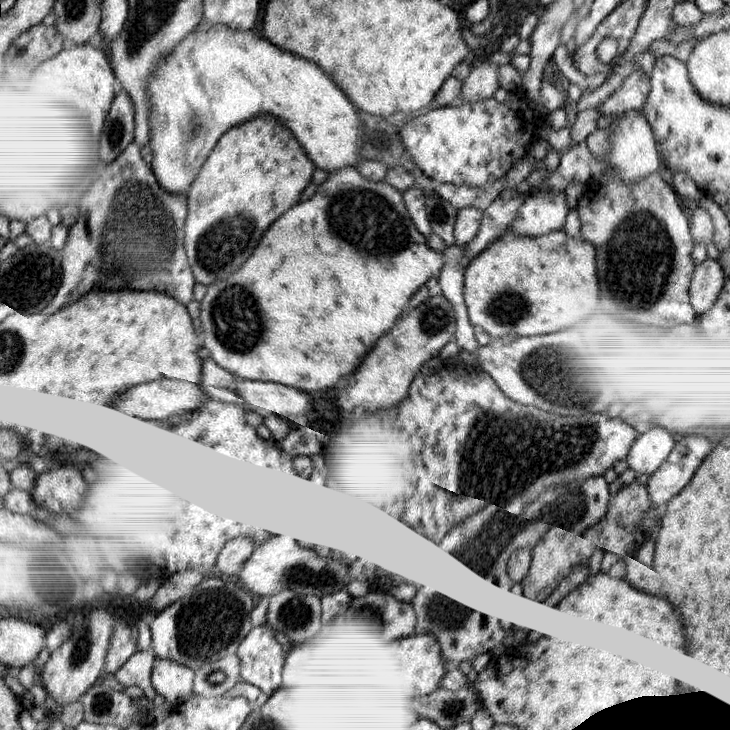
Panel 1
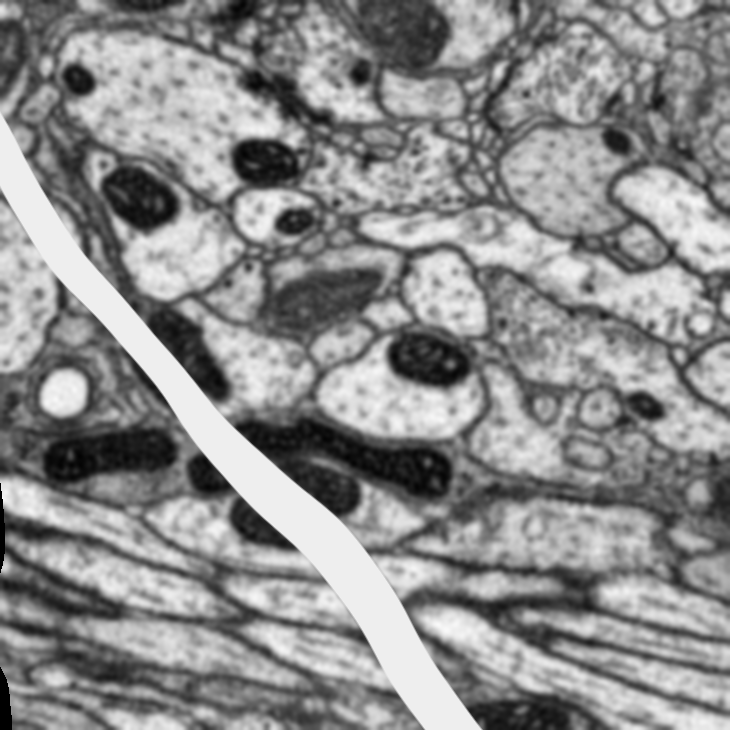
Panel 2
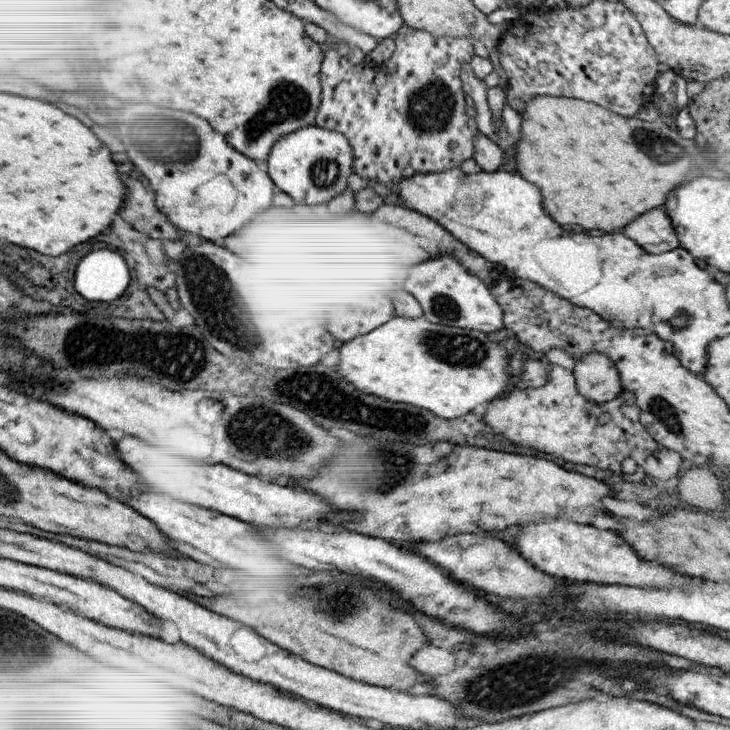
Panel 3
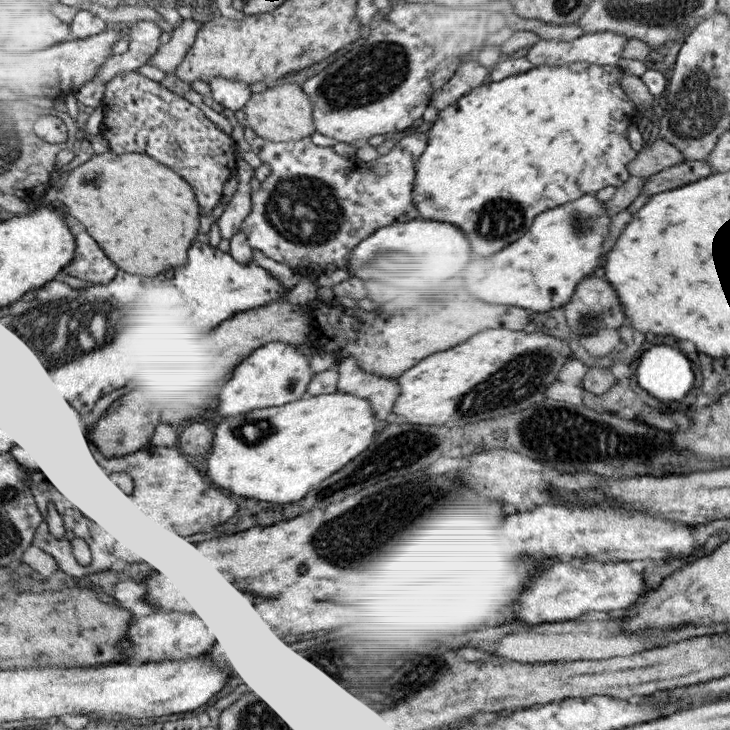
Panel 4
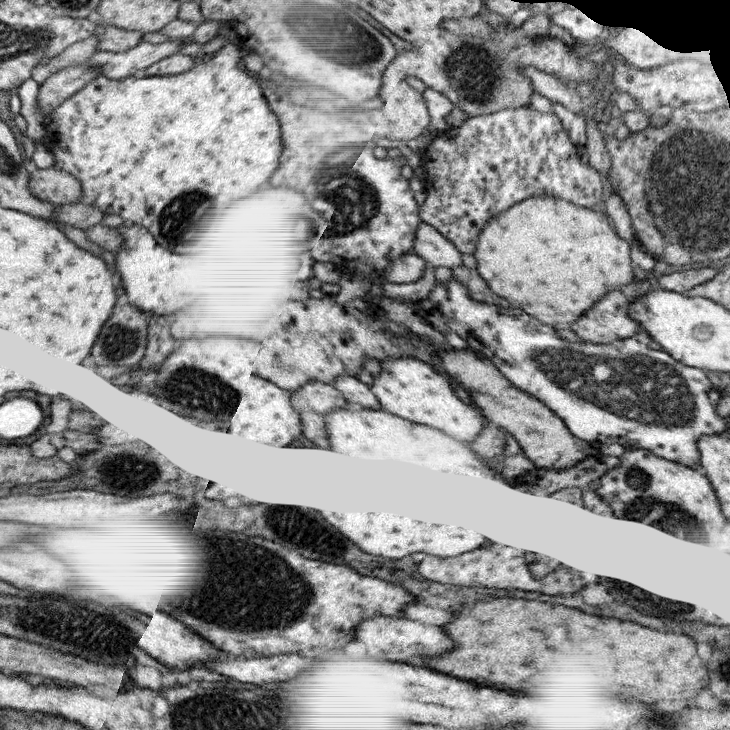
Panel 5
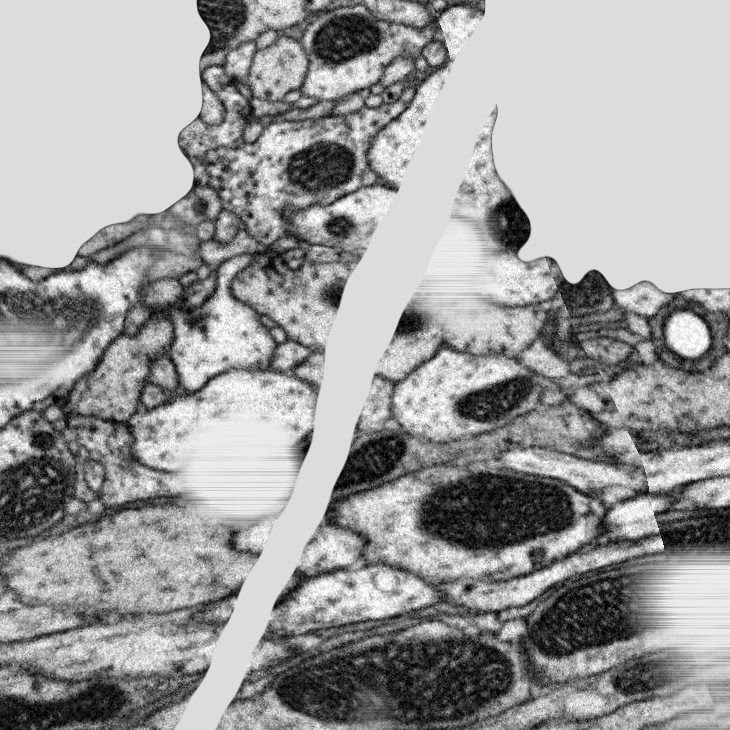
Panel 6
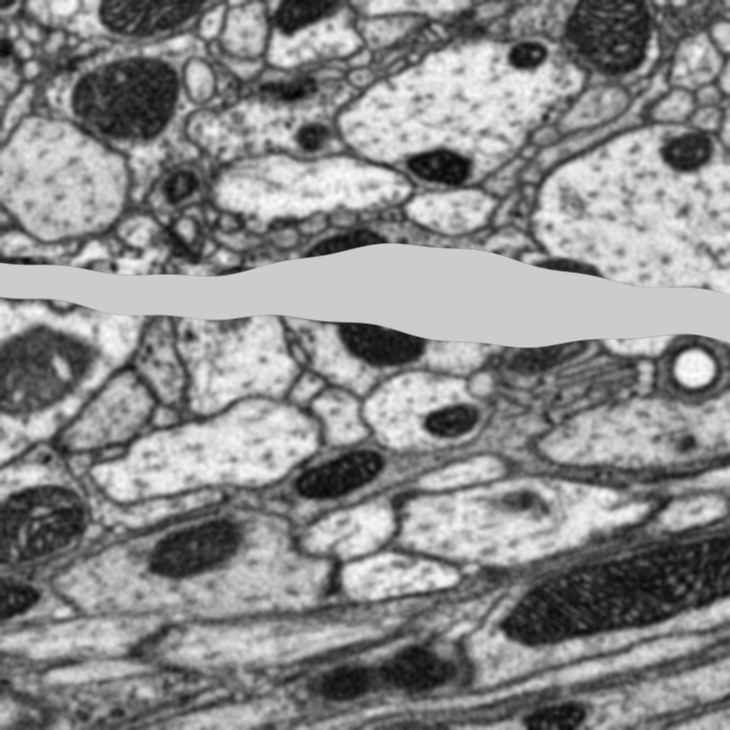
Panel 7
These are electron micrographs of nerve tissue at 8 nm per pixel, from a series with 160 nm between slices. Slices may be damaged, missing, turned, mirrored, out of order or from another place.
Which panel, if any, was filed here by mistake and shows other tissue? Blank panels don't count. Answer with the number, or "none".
1

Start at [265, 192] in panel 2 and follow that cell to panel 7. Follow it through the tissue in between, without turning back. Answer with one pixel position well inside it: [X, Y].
[265, 189]

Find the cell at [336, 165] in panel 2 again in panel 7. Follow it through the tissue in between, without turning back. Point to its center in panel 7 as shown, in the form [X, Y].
[301, 118]

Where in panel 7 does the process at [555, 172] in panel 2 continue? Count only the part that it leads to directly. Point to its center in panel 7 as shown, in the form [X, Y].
[62, 185]

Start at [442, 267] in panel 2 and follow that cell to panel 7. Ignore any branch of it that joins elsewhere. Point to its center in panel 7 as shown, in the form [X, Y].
[230, 350]

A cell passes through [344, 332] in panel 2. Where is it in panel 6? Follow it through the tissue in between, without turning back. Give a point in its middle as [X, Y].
[375, 395]

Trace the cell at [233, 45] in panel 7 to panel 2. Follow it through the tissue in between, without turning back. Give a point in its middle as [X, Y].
[438, 99]

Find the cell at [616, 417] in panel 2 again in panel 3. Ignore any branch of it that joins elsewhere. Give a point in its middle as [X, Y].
[595, 380]

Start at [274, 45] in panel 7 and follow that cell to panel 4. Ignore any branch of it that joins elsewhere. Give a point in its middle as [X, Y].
[380, 88]

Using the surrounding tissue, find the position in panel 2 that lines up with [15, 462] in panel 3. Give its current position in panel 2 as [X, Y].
[42, 580]

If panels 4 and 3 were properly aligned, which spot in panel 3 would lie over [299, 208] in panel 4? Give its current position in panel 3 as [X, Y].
[428, 112]

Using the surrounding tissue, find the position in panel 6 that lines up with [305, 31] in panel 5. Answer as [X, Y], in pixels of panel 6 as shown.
[395, 33]

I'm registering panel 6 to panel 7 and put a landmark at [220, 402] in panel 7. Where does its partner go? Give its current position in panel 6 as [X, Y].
[186, 381]

